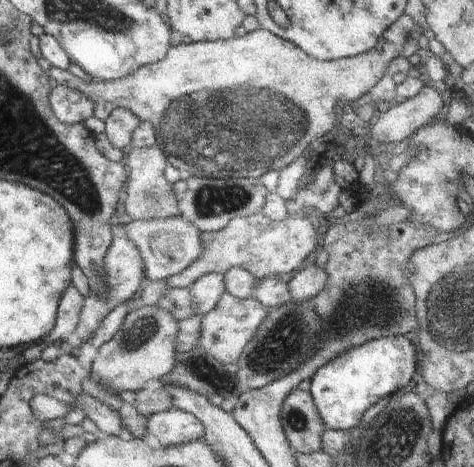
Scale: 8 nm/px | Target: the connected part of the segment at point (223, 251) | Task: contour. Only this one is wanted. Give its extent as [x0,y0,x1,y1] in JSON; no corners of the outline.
[167,212,319,288]

